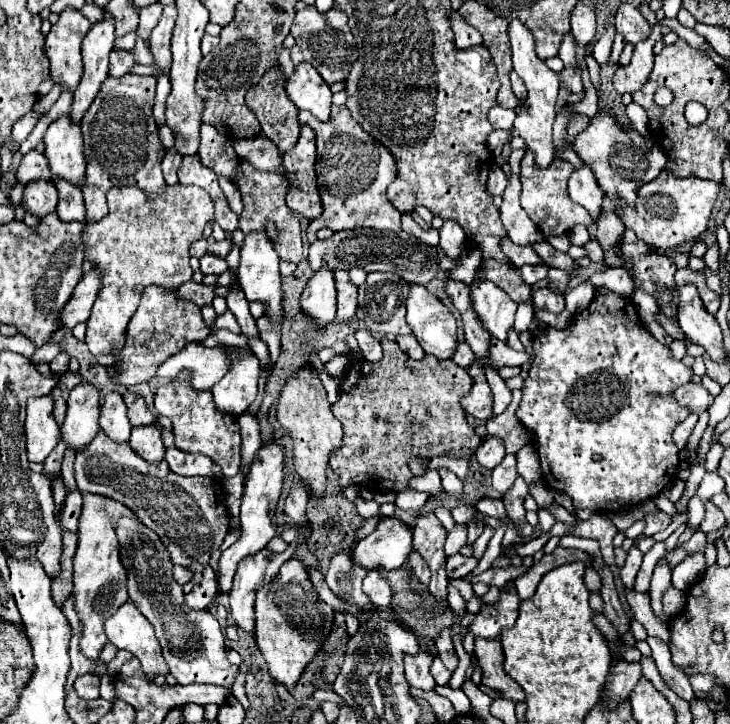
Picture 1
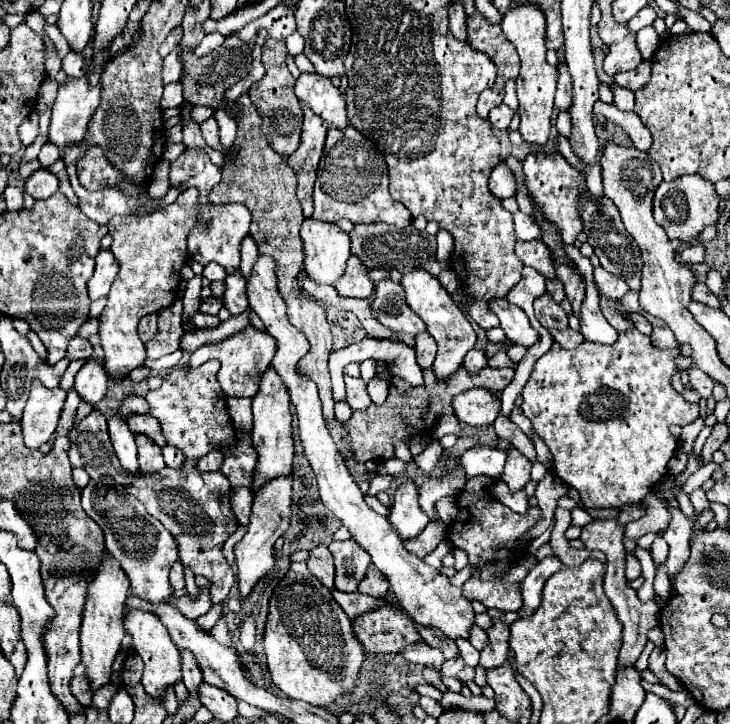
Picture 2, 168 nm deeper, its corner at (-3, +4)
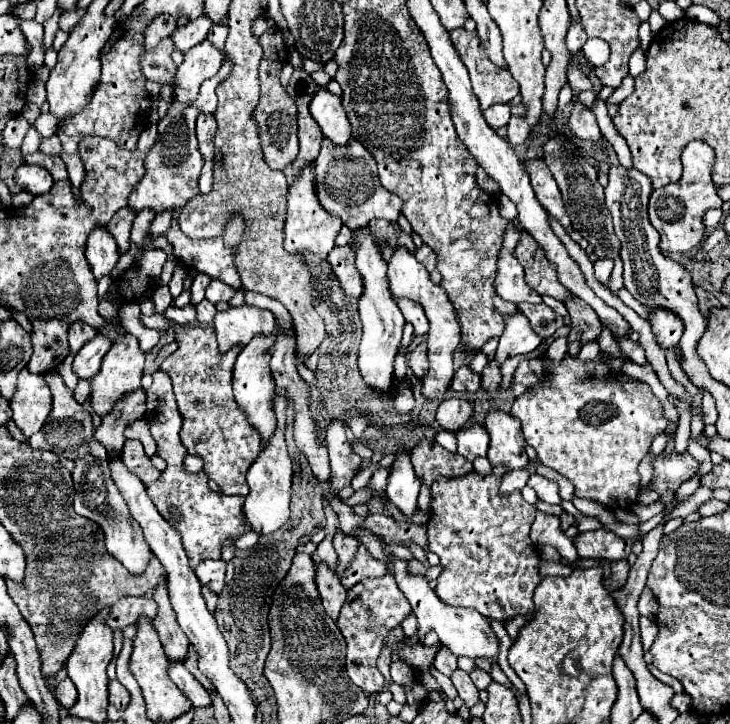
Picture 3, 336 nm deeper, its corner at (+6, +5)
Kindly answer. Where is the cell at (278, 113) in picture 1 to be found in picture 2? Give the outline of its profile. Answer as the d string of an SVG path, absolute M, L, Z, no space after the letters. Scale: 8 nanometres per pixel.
M268 37L262 47L262 65L266 69L266 75L262 77L262 81L254 83L248 93L250 93L254 105L258 107L258 113L262 117L262 133L266 135L268 145L276 153L290 157L300 145L302 105L300 105L298 97L294 95L294 77L290 75L290 71L286 67L286 57L288 57L286 43Z

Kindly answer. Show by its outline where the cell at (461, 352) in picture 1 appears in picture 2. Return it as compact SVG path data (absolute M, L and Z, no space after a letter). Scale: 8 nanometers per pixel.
M476 349L468 351L468 355L464 359L464 369L474 375L474 373L478 373L484 367L486 367L486 355L482 351L476 351Z

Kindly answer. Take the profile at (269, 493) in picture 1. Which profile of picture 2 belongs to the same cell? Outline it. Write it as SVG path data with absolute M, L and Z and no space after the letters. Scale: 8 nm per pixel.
M266 369L260 375L260 385L258 393L252 399L252 415L254 415L254 425L252 425L252 443L254 449L258 451L258 463L256 463L256 473L254 473L254 489L260 489L262 483L288 475L292 469L292 457L294 457L294 443L292 443L292 415L290 415L290 395L286 391L284 381L274 373L274 369Z

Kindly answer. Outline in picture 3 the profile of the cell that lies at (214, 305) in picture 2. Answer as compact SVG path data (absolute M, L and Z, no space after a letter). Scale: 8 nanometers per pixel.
M201 300L197 304L197 320L201 324L213 324L213 316L215 314L217 314L217 310L215 310L215 306L209 300Z

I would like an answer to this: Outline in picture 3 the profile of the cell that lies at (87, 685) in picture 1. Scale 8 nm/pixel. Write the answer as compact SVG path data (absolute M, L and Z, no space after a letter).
M65 678L63 682L57 684L57 688L55 688L55 698L57 698L59 704L65 706L65 708L71 708L71 706L75 704L75 700L77 700L77 690L75 690L75 686L71 684L69 678Z

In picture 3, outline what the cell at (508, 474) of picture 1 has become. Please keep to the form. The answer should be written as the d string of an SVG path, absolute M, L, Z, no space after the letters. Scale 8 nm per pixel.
M471 426L467 430L459 430L455 432L457 436L457 452L467 458L469 462L473 462L475 458L487 456L489 450L489 434L485 432L483 426Z

